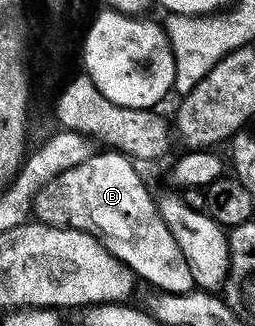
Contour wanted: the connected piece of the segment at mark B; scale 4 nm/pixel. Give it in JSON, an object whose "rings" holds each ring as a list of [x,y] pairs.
{"rings":[[[103,149],[80,166],[62,171],[35,194],[33,215],[40,223],[54,227],[72,227],[78,231],[90,231],[106,241],[107,252],[117,257],[140,280],[152,283],[159,293],[186,295],[195,287],[193,273],[185,265],[173,233],[159,216],[156,200],[151,199],[139,171],[128,156],[114,150]]]}

